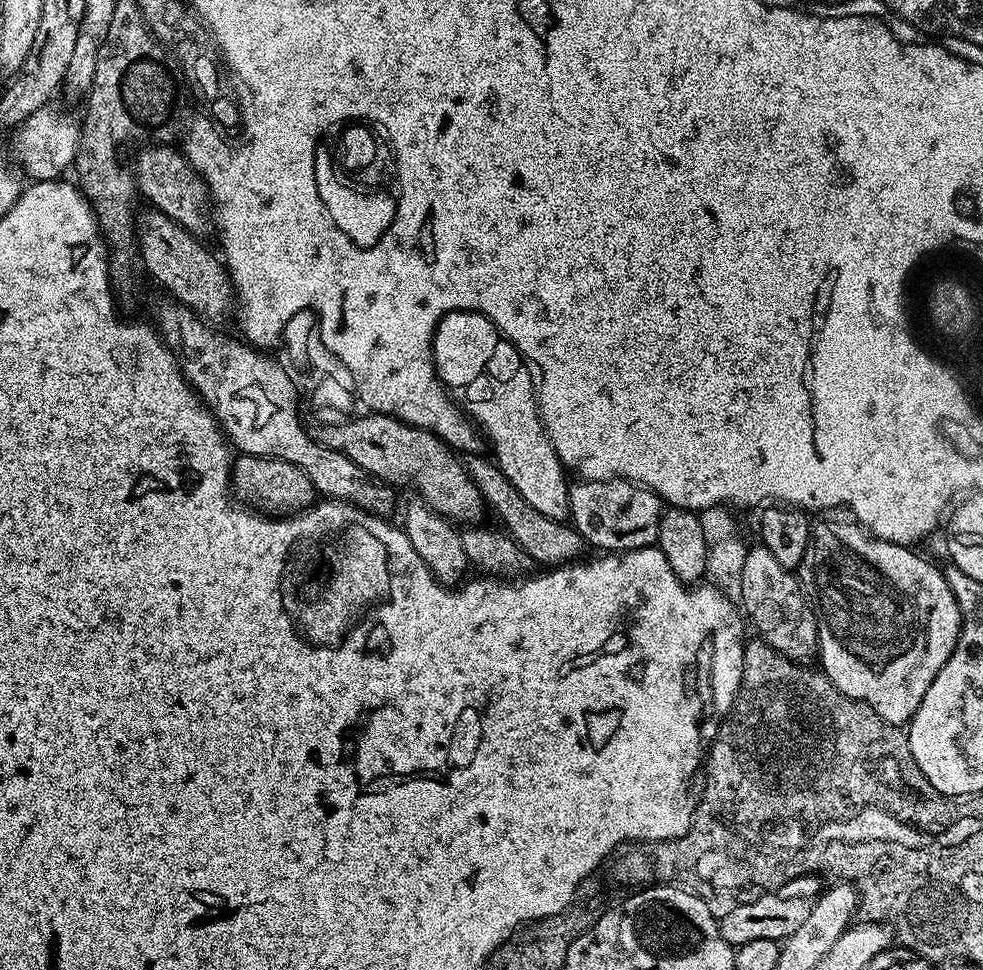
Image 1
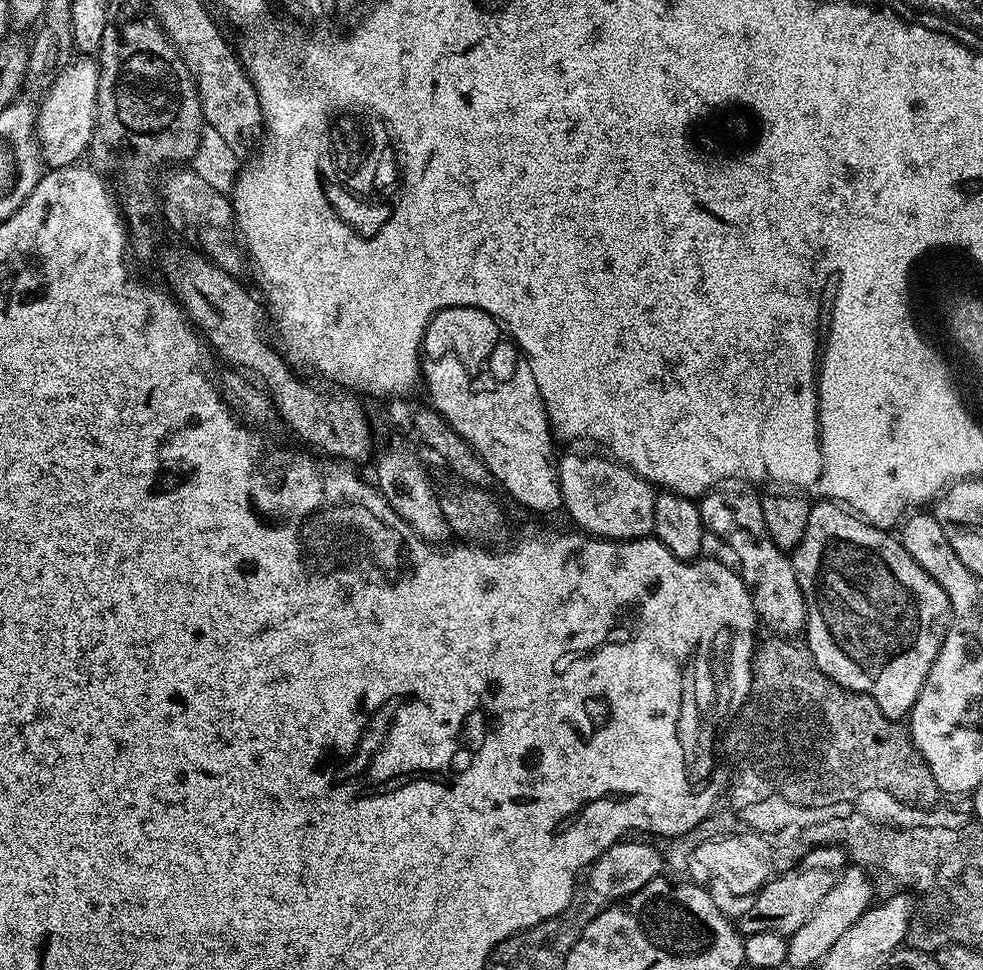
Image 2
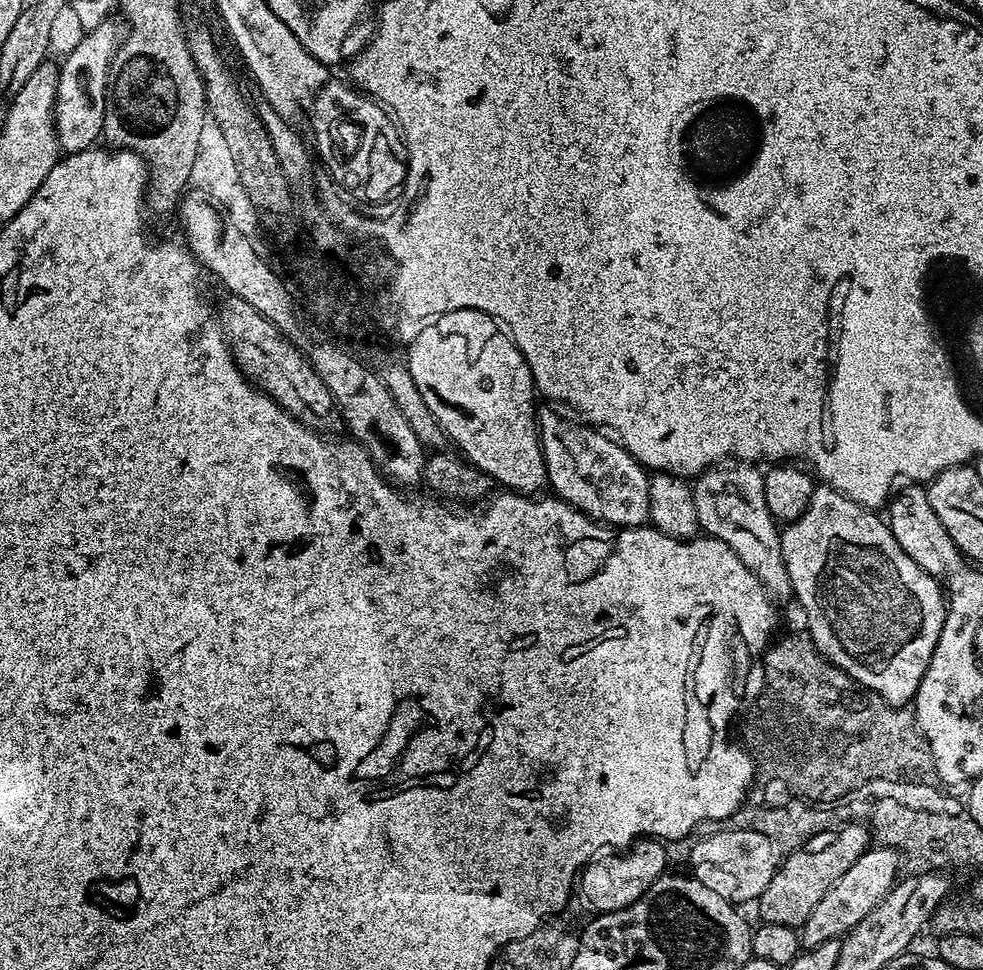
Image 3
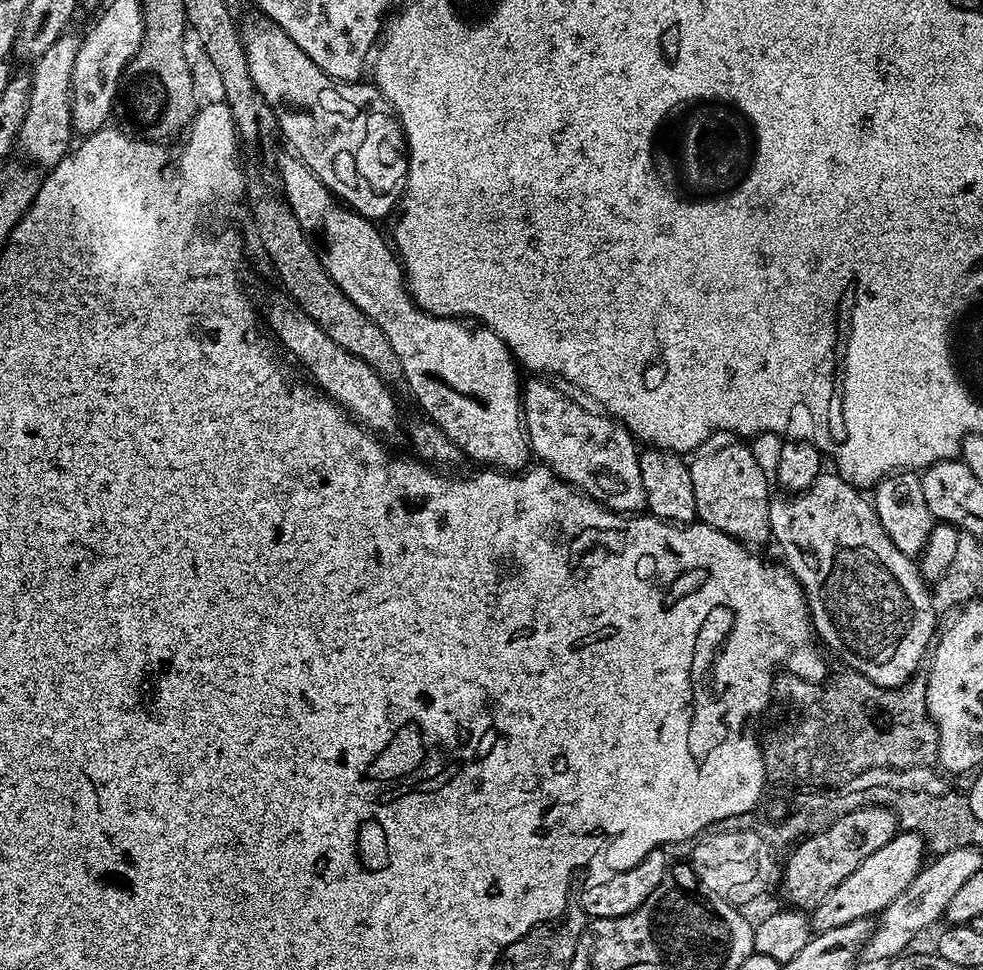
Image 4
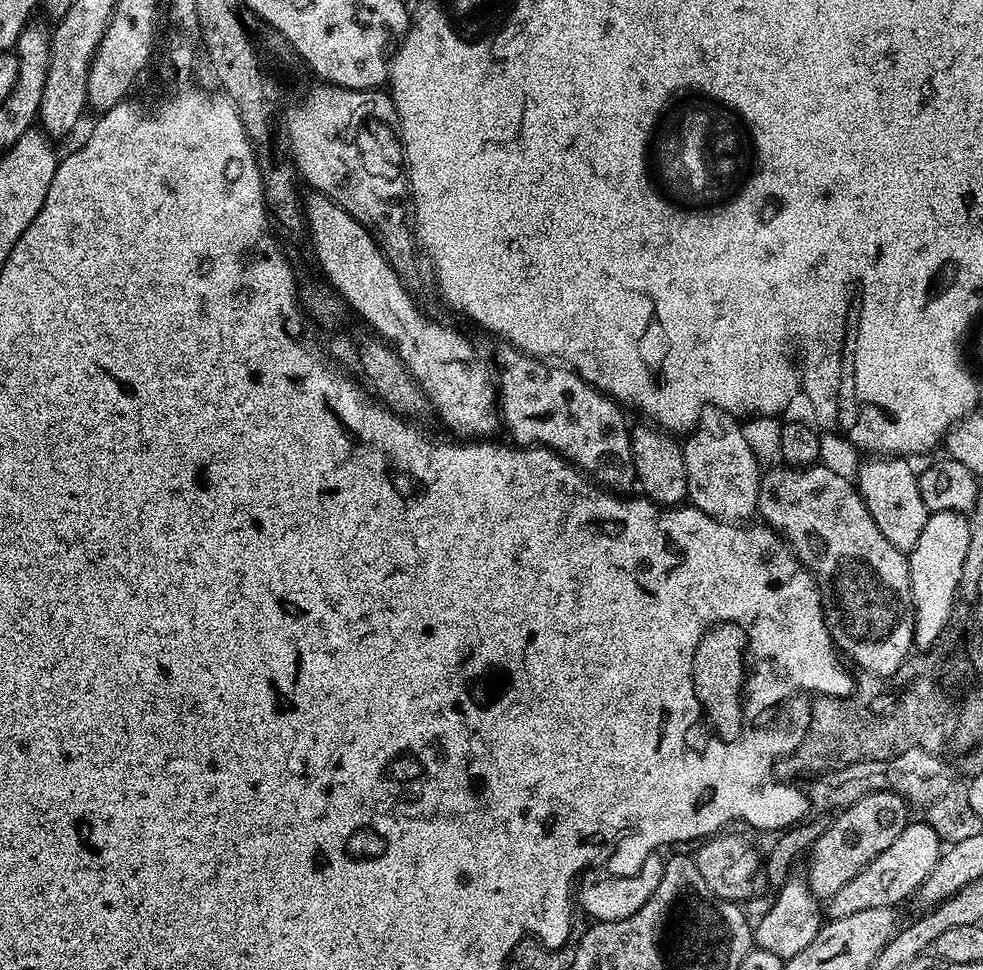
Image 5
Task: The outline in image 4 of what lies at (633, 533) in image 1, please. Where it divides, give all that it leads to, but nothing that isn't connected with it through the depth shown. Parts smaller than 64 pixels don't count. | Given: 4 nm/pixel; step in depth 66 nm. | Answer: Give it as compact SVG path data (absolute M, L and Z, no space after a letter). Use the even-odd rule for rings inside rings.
M528 378L522 384L523 423L527 431L528 447L531 455L536 456L541 465L549 468L559 480L566 481L572 488L586 493L592 500L597 500L604 508L612 512L640 514L648 507L646 489L642 487L640 452L638 441L625 424L591 407L583 408L576 400L571 400L563 387L555 388L544 378Z

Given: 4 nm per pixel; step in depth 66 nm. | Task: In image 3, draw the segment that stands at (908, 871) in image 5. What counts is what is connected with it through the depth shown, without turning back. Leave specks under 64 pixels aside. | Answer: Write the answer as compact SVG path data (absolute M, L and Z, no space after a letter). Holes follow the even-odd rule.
M869 847L862 858L858 858L858 862L854 862L854 866L850 866L850 870L846 870L830 890L826 890L818 906L810 910L810 918L800 925L801 949L817 948L822 946L822 942L840 940L852 932L854 926L858 926L858 922L862 922L862 918L866 918L866 914L870 914L870 910L874 910L874 906L878 906L878 902L882 902L882 898L886 898L888 891L897 884L900 868L902 870L902 856L895 848Z

